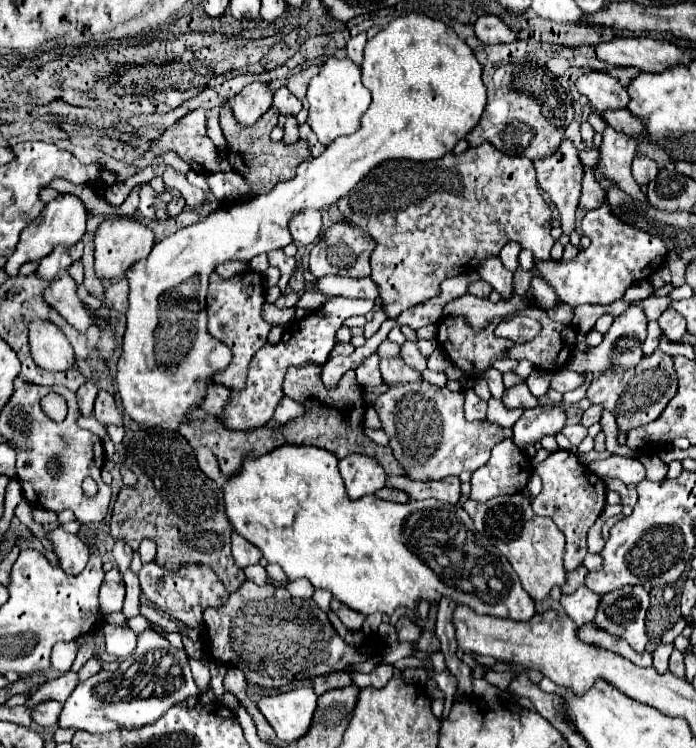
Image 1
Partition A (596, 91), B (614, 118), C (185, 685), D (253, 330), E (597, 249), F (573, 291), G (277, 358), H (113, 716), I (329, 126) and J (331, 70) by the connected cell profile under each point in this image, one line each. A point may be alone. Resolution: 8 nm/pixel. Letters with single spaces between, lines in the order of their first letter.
A
B
C H
D
E F
G
I J

